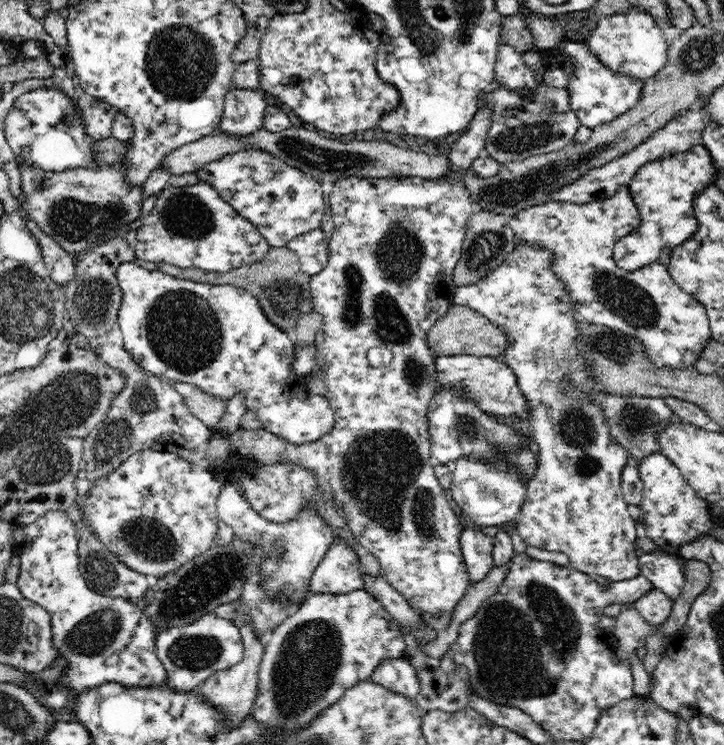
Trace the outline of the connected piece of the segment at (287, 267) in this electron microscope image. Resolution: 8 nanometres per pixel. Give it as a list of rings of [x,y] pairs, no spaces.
[[[287,246],[271,247],[260,262],[231,270],[230,273],[208,273],[204,269],[180,270],[178,278],[211,285],[230,284],[243,288],[257,298],[268,319],[284,331],[293,329],[297,324],[297,319],[311,311],[312,307],[312,297],[310,297],[308,287],[311,276],[301,269],[299,257]]]

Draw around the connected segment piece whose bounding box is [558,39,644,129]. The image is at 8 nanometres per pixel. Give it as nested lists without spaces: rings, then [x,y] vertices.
[[[564,39],[558,47],[571,66],[571,75],[566,89],[570,94],[571,109],[575,111],[582,125],[593,129],[595,126],[609,123],[640,102],[644,79],[624,71],[610,69],[600,61],[598,55],[585,42],[576,43],[576,41]]]

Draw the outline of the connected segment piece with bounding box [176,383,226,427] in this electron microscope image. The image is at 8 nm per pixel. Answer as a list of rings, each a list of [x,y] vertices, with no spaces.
[[[186,383],[177,385],[185,405],[192,415],[200,419],[207,427],[213,427],[224,414],[226,402]]]

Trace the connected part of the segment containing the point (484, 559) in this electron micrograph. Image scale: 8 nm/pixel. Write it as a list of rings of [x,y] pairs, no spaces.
[[[464,527],[459,543],[471,582],[486,578],[494,568],[492,537],[482,533],[479,528]]]

